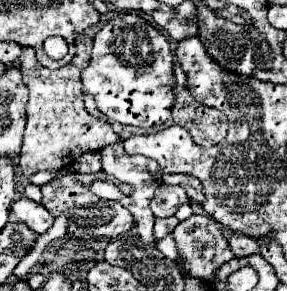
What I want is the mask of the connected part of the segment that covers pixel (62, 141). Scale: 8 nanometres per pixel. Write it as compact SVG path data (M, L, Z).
M79 35L75 39L75 59L61 67L61 69L47 69L43 65L39 65L39 61L33 55L33 49L23 49L21 53L21 73L25 77L25 85L29 87L29 103L27 103L27 127L23 133L23 149L19 155L19 167L23 171L25 177L31 177L37 171L45 171L45 169L63 169L65 165L75 163L77 157L81 157L81 153L91 151L91 149L103 149L111 143L119 141L119 135L113 131L113 127L105 121L105 119L97 119L93 115L89 115L83 107L83 85L81 85L81 71L89 65L89 57L91 57L91 47L93 47L93 37L91 35Z

